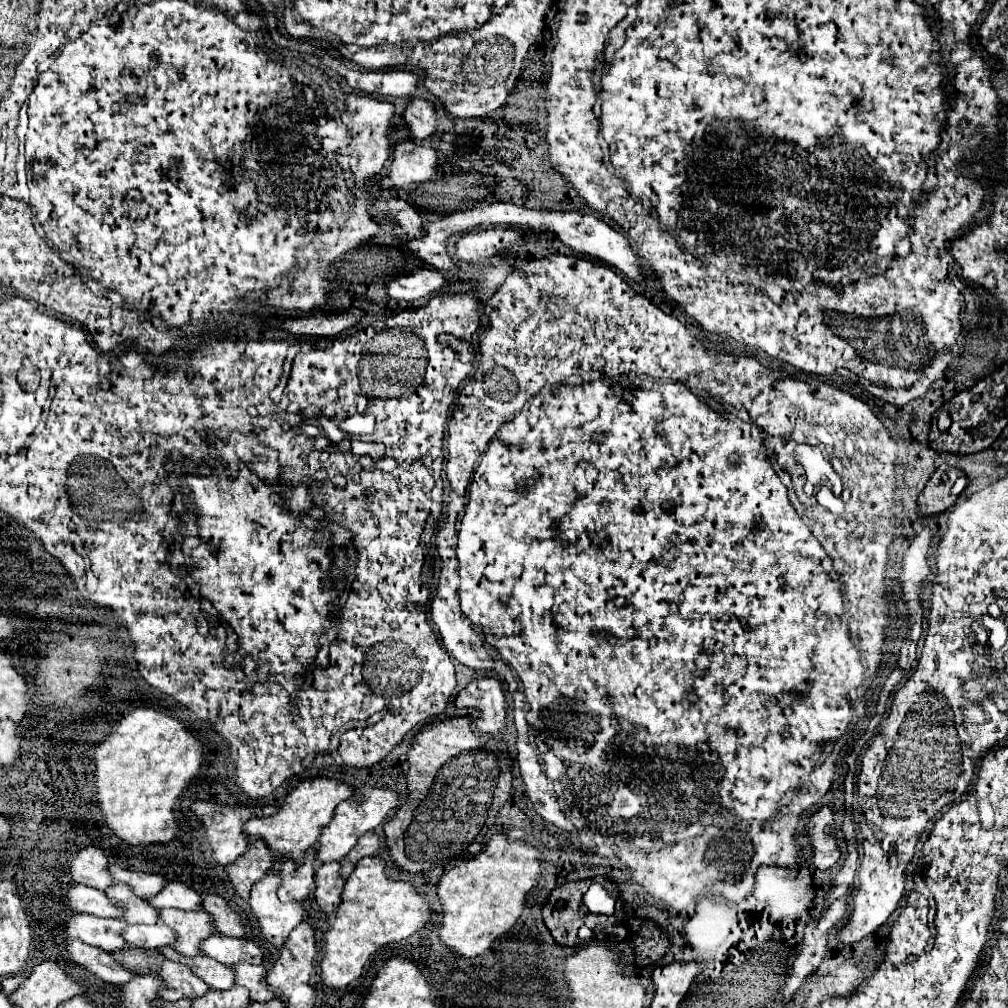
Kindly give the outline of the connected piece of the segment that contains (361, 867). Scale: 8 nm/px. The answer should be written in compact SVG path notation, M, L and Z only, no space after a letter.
M379 856L361 858L361 862L357 862L353 874L345 882L341 898L343 902L337 908L335 922L325 938L325 958L321 962L323 982L331 988L343 988L357 980L375 948L413 936L423 930L431 918L427 900L417 888L409 882L391 880L387 876L387 862Z

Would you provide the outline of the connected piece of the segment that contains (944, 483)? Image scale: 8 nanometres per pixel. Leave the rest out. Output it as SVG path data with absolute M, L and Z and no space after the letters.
M947 464L939 466L935 470L935 474L931 476L931 480L927 482L925 490L919 494L917 504L919 504L919 512L925 516L933 516L939 514L943 510L947 510L949 506L953 506L959 498L959 494L953 494L953 486L955 480L963 474L961 468L949 468Z

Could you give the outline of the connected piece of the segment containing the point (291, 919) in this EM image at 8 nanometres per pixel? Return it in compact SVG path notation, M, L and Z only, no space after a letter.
M277 870L263 876L251 890L251 912L259 920L263 940L281 948L289 932L303 920L303 902L281 902L277 898L277 886L281 886L281 874Z

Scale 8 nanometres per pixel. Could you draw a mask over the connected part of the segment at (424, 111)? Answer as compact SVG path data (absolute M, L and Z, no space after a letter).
M413 98L411 104L407 106L405 114L405 124L411 130L413 138L429 138L435 134L437 128L437 108L433 102L429 100L421 100L421 98Z

